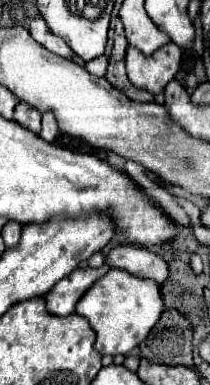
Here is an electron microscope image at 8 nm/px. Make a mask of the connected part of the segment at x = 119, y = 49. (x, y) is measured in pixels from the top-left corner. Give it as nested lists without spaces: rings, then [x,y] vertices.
[[[117,19],[117,25],[115,25],[115,45],[113,45],[113,53],[109,57],[109,69],[107,69],[107,75],[105,79],[109,79],[109,83],[113,83],[113,87],[117,87],[121,93],[125,93],[129,99],[135,99],[135,101],[153,101],[155,95],[149,93],[149,91],[143,91],[143,89],[137,89],[129,79],[127,79],[127,73],[125,73],[125,51],[127,51],[127,37],[125,37],[125,31],[123,31],[123,25],[121,21]]]

